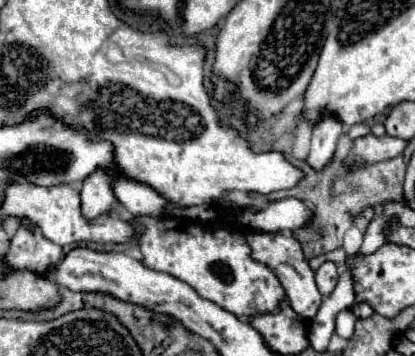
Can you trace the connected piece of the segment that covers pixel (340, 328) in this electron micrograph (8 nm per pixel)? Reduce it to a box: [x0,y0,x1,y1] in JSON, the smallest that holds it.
[335,309,357,339]

